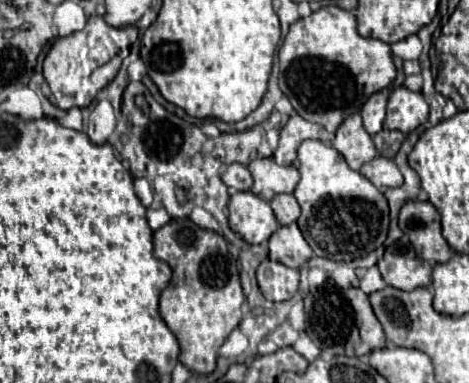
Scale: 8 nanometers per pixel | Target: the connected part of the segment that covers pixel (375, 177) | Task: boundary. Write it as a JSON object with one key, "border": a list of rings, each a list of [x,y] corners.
{"border":[[[381,155],[365,163],[359,173],[365,175],[375,187],[399,187],[403,183],[403,175],[399,173],[395,161]]]}

